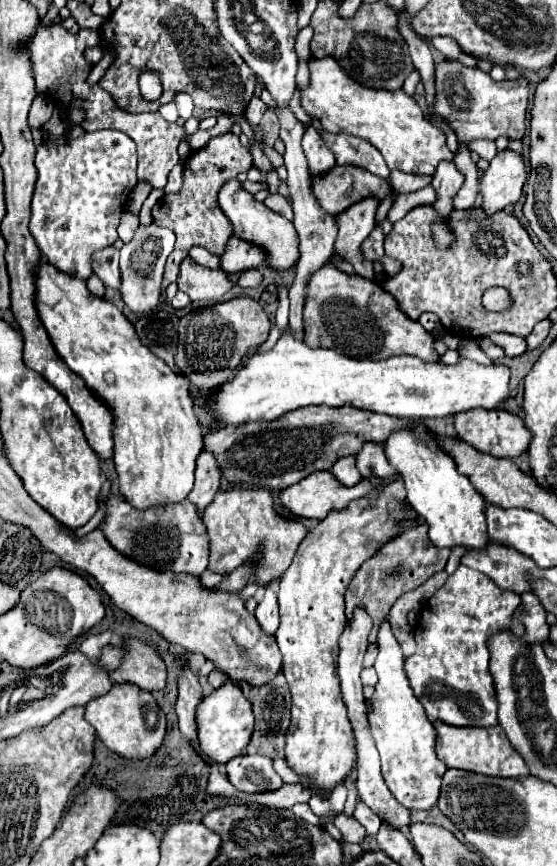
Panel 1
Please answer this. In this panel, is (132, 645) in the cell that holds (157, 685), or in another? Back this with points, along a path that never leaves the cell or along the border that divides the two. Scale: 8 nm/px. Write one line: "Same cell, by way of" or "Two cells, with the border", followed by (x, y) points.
Same cell, by way of (143, 668)

